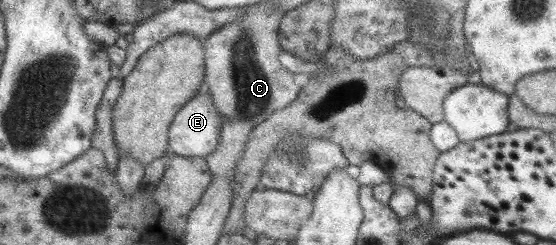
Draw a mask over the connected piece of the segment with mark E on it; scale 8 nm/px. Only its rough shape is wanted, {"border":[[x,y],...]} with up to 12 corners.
{"border":[[207,86],[176,111],[168,149],[205,158],[222,124]]}

